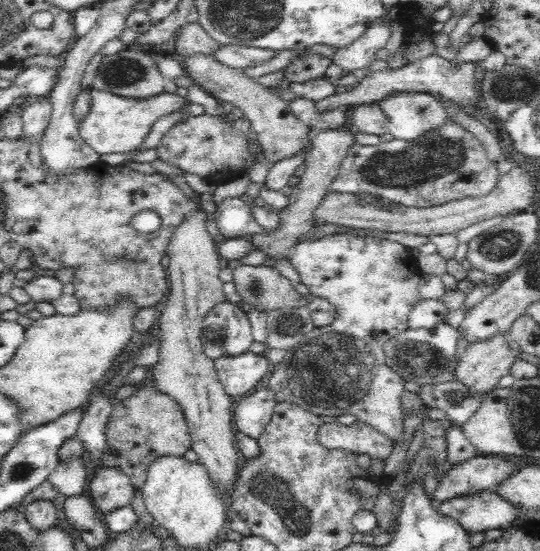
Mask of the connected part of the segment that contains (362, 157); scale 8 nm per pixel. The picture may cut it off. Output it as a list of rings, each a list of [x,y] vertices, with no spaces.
[[[449,119],[409,141],[394,139],[367,146],[351,144],[330,191],[364,193],[393,204],[423,209],[485,195],[499,178],[499,172],[487,158],[481,141]]]

